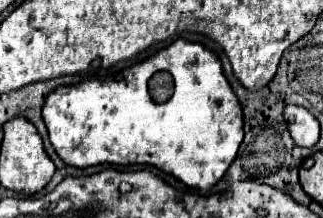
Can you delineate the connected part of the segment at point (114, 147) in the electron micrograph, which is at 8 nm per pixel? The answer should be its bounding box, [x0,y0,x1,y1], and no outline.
[42,39,244,193]

